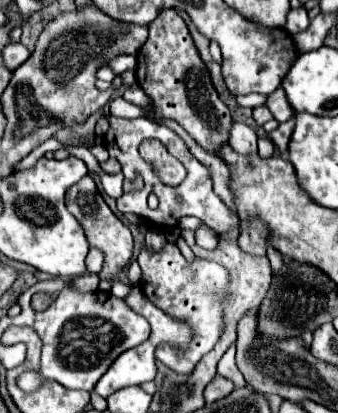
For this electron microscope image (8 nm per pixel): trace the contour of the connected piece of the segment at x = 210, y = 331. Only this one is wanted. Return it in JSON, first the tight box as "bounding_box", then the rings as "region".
{"bounding_box":[138,244,226,374],"region":[[[166,244],[160,252],[150,254],[146,248],[142,248],[138,256],[138,264],[142,270],[140,287],[146,297],[158,306],[168,316],[182,320],[190,324],[192,328],[192,340],[188,348],[180,354],[170,354],[170,344],[160,344],[156,348],[156,358],[166,364],[176,374],[190,374],[198,360],[214,348],[218,336],[222,334],[222,300],[226,296],[226,268],[220,264],[208,262],[208,260],[196,260],[194,264],[188,264],[178,246]]]}

